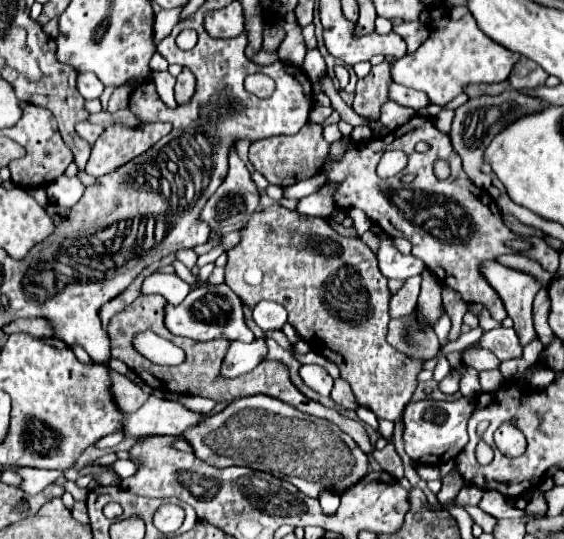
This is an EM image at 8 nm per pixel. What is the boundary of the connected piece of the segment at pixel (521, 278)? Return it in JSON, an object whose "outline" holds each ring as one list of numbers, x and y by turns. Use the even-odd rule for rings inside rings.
{"outline":[[485,261,481,273,503,299,507,315,513,319,513,329,519,335,521,347,527,347,531,341,537,339,537,333,533,329,531,305,535,293,541,289,541,283,531,275,503,267,497,261]]}

